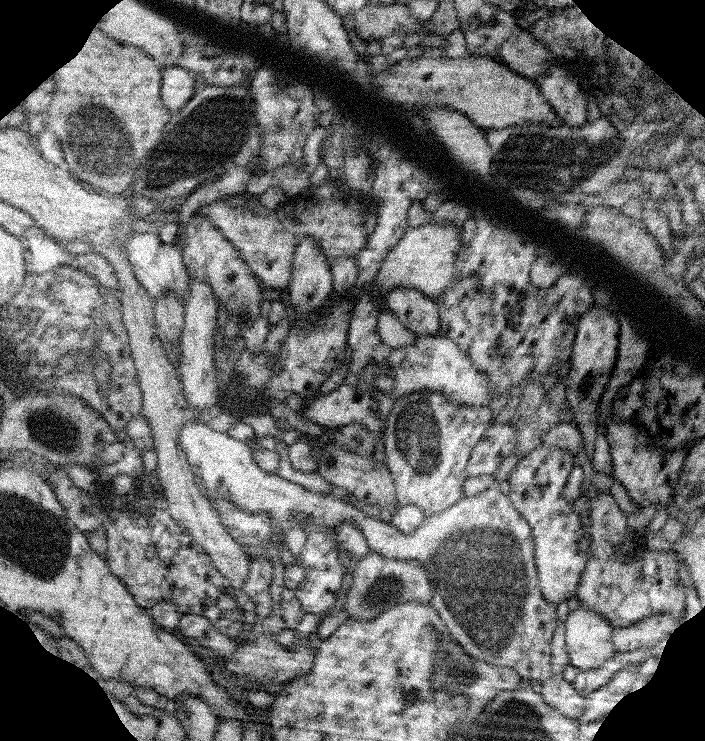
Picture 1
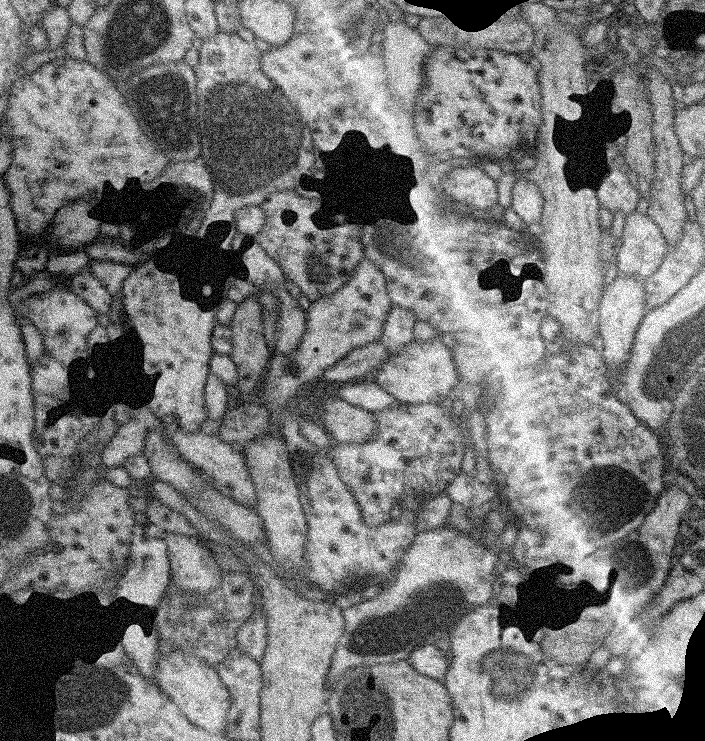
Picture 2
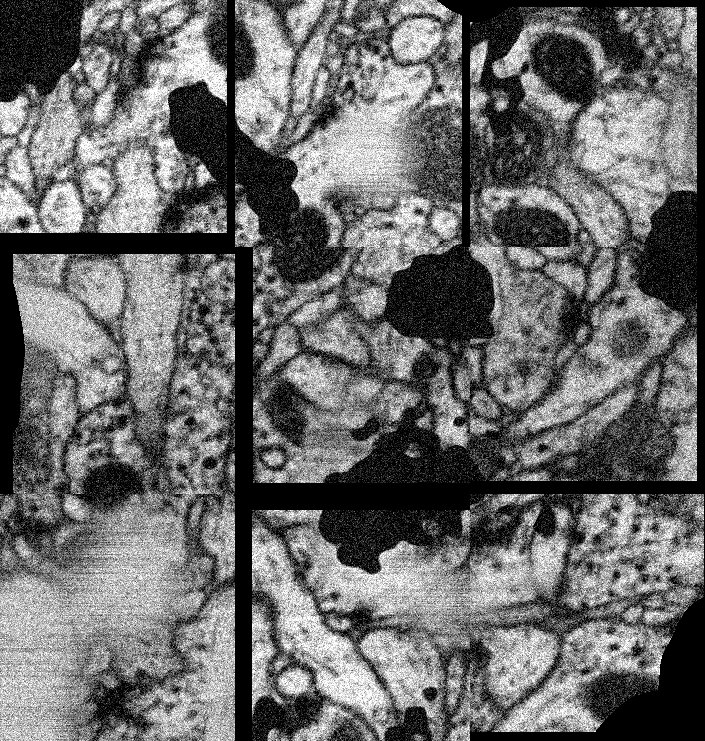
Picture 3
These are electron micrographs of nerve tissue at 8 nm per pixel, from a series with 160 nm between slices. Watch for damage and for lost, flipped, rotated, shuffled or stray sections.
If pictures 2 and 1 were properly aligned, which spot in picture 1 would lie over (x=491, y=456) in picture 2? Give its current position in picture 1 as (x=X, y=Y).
(x=384, y=156)

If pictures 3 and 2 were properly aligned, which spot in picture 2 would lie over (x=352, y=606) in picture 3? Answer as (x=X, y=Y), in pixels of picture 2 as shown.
(x=362, y=578)

